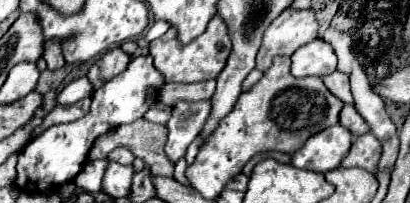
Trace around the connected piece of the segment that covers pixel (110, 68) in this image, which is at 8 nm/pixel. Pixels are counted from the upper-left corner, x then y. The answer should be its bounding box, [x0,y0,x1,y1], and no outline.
[88,47,130,91]

